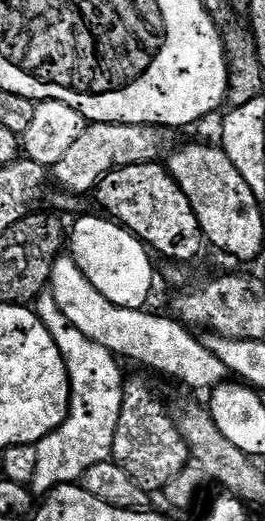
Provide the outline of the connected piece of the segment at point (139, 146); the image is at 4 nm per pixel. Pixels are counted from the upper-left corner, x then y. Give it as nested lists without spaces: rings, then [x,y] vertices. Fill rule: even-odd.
[[[87,123],[86,128],[76,138],[76,143],[64,153],[64,158],[60,162],[52,165],[52,180],[59,189],[73,192],[75,194],[93,193],[97,189],[98,183],[112,170],[123,168],[124,166],[136,166],[137,164],[153,164],[161,161],[167,155],[166,148],[167,129],[153,124],[91,124]]]

